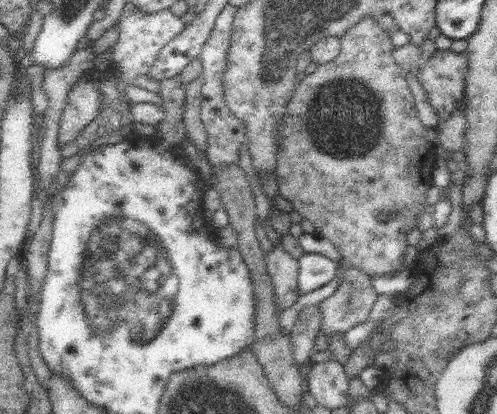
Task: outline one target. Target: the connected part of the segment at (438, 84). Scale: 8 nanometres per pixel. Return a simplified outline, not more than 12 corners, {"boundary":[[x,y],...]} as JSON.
{"boundary":[[437,50],[418,79],[439,122],[465,96],[468,55]]}

